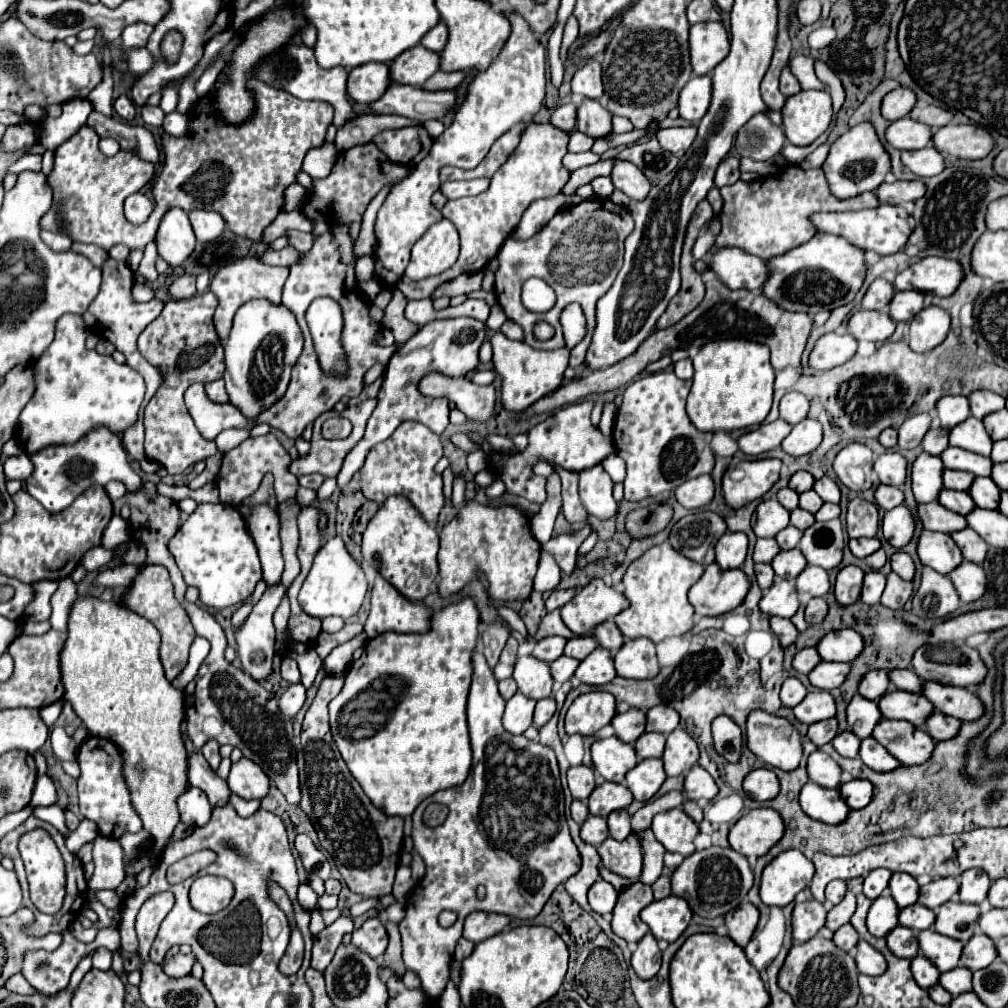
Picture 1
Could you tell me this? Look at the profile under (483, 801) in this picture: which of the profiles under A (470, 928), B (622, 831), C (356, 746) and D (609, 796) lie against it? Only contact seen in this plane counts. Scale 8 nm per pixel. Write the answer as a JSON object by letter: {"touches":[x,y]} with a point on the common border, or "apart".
{"A":{"touches":[485,912]},"B":"apart","C":{"touches":[466,709]},"D":"apart"}

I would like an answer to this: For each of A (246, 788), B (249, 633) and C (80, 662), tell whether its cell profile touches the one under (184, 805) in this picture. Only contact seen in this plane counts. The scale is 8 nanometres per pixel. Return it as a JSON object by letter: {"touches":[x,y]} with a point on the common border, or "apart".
{"A":"apart","B":"apart","C":{"touches":[177,805]}}

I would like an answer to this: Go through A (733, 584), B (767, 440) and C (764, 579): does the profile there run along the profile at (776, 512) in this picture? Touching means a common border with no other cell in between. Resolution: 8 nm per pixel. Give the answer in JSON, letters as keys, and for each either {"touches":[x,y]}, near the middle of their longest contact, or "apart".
{"A":"apart","B":"apart","C":"apart"}

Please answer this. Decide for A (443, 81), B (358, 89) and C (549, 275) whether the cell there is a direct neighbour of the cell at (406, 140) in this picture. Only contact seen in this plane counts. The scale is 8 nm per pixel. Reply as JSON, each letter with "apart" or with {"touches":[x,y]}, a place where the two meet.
{"A":"apart","B":"apart","C":"apart"}

